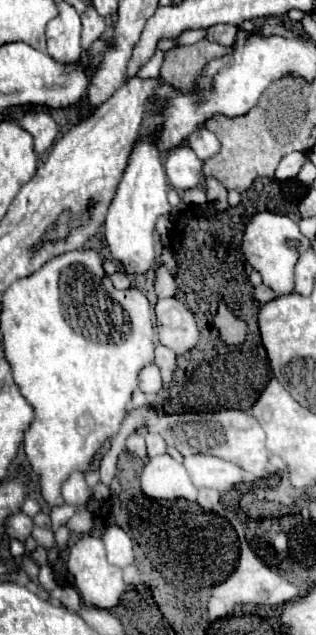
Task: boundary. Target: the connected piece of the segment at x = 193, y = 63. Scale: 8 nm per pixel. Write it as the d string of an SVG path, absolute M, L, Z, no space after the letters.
M199 40L191 46L173 46L165 52L163 66L161 66L161 78L175 86L177 90L189 92L191 88L197 90L199 78L203 74L203 68L207 62L215 58L223 58L225 54L231 54L231 46L221 46L217 42Z

